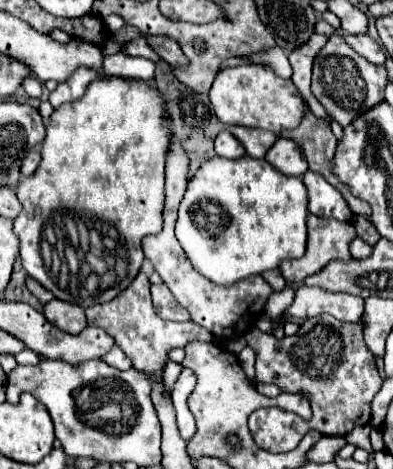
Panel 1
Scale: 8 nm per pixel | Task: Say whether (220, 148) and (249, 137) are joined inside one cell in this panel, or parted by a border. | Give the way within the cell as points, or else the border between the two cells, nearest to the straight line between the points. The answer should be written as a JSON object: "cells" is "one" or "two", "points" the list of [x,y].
{"cells":"two","points":[[225,127],[245,147],[246,155],[258,159],[264,158]]}

